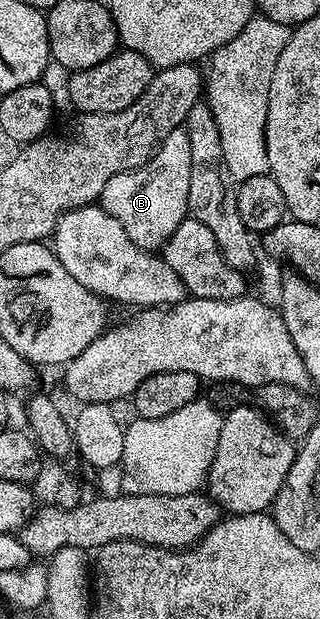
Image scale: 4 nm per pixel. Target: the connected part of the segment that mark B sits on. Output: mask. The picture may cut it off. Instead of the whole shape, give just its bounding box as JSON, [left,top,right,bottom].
[100,129,192,252]

